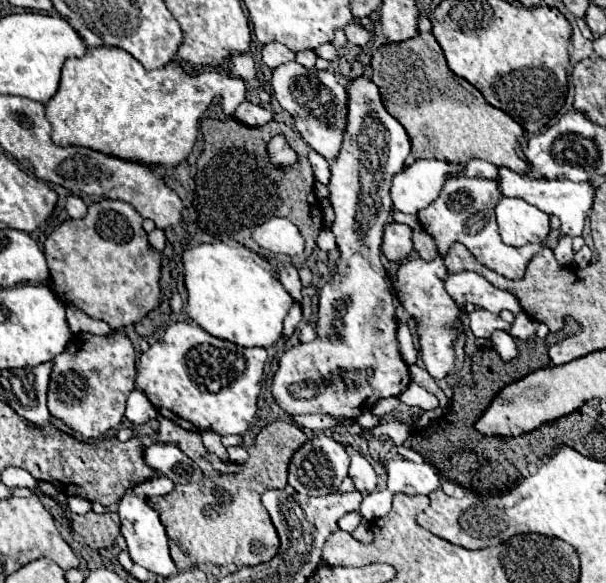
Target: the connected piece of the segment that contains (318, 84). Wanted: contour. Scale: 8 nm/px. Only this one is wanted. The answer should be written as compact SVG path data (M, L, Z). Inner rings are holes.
M293 61L273 69L271 85L279 105L295 119L295 129L303 141L327 161L333 161L339 155L347 127L347 89L339 79L329 71L309 71Z

